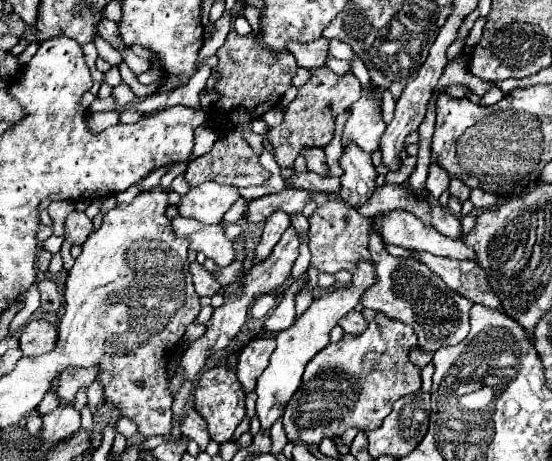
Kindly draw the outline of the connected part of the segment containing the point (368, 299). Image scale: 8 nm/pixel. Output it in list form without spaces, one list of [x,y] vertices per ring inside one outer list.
[[[371,231],[369,251],[373,263],[377,263],[377,285],[365,291],[361,305],[373,311],[381,311],[387,317],[397,317],[407,325],[413,325],[423,351],[437,351],[441,347],[461,343],[469,333],[469,311],[473,303],[449,289],[427,265],[415,259],[399,259],[385,253],[381,237]]]

